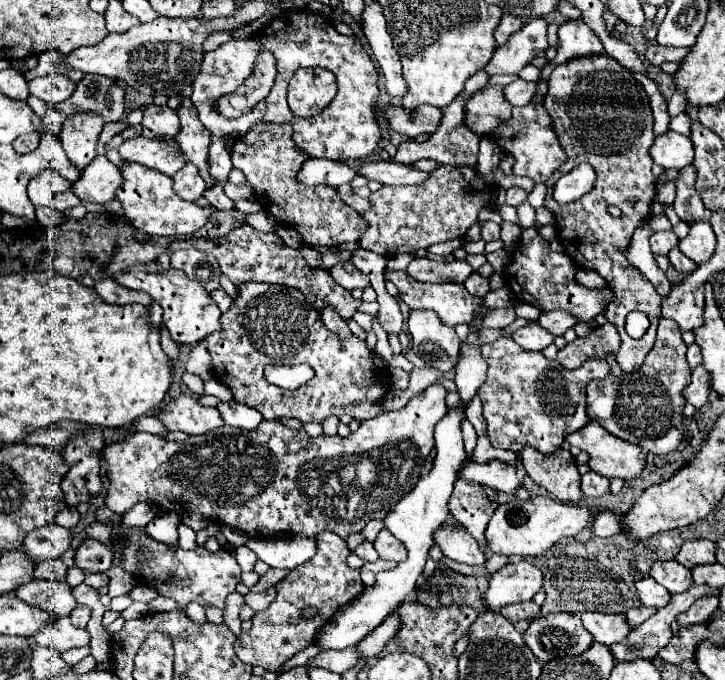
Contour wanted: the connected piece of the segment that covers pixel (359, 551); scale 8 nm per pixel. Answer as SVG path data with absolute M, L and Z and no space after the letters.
M362 542L362 544L358 544L356 550L354 550L354 554L356 554L358 558L366 560L366 562L376 562L376 560L378 560L378 552L376 552L376 548L374 548L372 542Z

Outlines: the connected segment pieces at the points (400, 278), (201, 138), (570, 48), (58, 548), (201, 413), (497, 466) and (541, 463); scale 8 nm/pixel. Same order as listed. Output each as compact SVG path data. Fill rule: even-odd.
M386 270L384 276L386 276L386 280L390 280L398 288L400 298L408 304L410 310L432 310L448 326L470 324L476 314L480 314L480 316L486 314L486 310L480 308L482 300L476 298L476 296L472 296L472 294L468 294L462 284L422 284L422 282L410 278L402 270Z
M184 98L182 100L182 106L178 110L178 116L180 116L182 130L176 136L176 144L180 146L184 158L190 164L194 164L198 168L198 172L202 172L202 178L206 180L206 188L212 188L216 184L216 180L208 172L208 168L210 168L210 164L208 164L210 132L198 120L198 112L192 106L190 98Z
M570 20L562 24L558 28L558 40L560 40L558 54L541 71L541 78L546 80L547 84L552 70L557 65L574 60L574 58L604 54L602 42L598 40L598 36L594 36L594 32L590 32L590 28L586 28L586 22L582 20Z
M52 522L44 528L36 528L30 532L24 540L24 552L36 562L44 562L50 558L60 558L70 548L72 532L68 528L62 528L60 524Z
M180 396L170 400L156 418L164 424L168 432L180 430L186 434L208 434L214 428L224 426L220 412L216 408L200 406L194 396Z
M466 460L464 468L460 470L460 476L470 480L470 482L478 482L482 486L496 488L496 490L506 492L510 496L514 496L516 490L522 486L518 476L516 476L516 466L504 464L504 462L498 462L498 460L492 460L492 462L486 462L486 464Z
M524 448L522 464L526 474L554 498L562 502L578 502L582 498L580 472L570 450L558 450L556 454L542 456L532 448Z

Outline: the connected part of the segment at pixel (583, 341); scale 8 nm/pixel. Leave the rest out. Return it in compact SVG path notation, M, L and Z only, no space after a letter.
M604 324L594 328L588 336L584 338L576 338L574 342L570 342L566 348L562 348L558 352L558 362L572 370L578 368L586 358L594 358L600 356L604 358L608 352L616 352L620 346L620 336L614 324Z

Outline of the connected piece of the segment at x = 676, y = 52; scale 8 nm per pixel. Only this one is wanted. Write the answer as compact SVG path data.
M652 44L646 54L644 60L650 66L660 66L662 62L682 62L682 58L688 54L688 48L662 48L658 44Z

